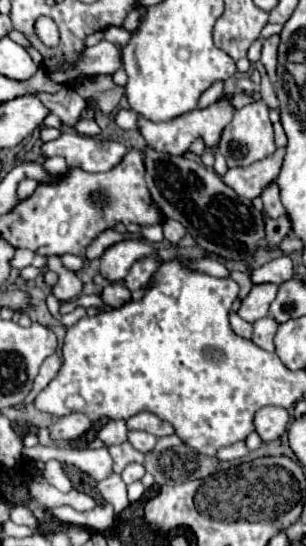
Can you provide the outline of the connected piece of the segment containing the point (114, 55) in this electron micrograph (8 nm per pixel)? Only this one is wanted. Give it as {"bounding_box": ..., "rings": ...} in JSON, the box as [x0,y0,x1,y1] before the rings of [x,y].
{"bounding_box":[80,40,122,74],"rings":[[[106,40],[88,48],[84,52],[84,62],[80,62],[80,70],[84,70],[84,74],[114,74],[120,68],[122,46],[110,44]]]}

